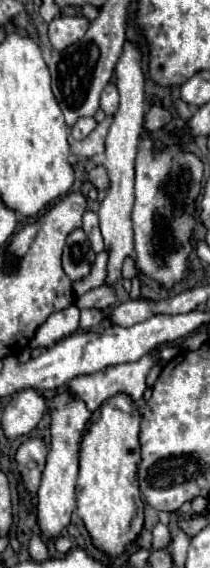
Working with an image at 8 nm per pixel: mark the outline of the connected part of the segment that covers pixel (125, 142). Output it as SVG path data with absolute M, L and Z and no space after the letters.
M127 41L123 47L123 55L119 57L119 63L115 67L115 85L119 89L119 109L113 115L113 123L105 141L105 163L103 167L109 173L111 185L109 191L99 207L99 223L101 233L105 239L105 249L109 251L109 275L107 283L113 283L121 279L121 263L125 257L133 253L133 229L131 229L131 209L133 209L133 163L137 153L139 135L143 131L143 115L145 115L145 75L143 75L143 63L141 63L141 47L133 41Z

